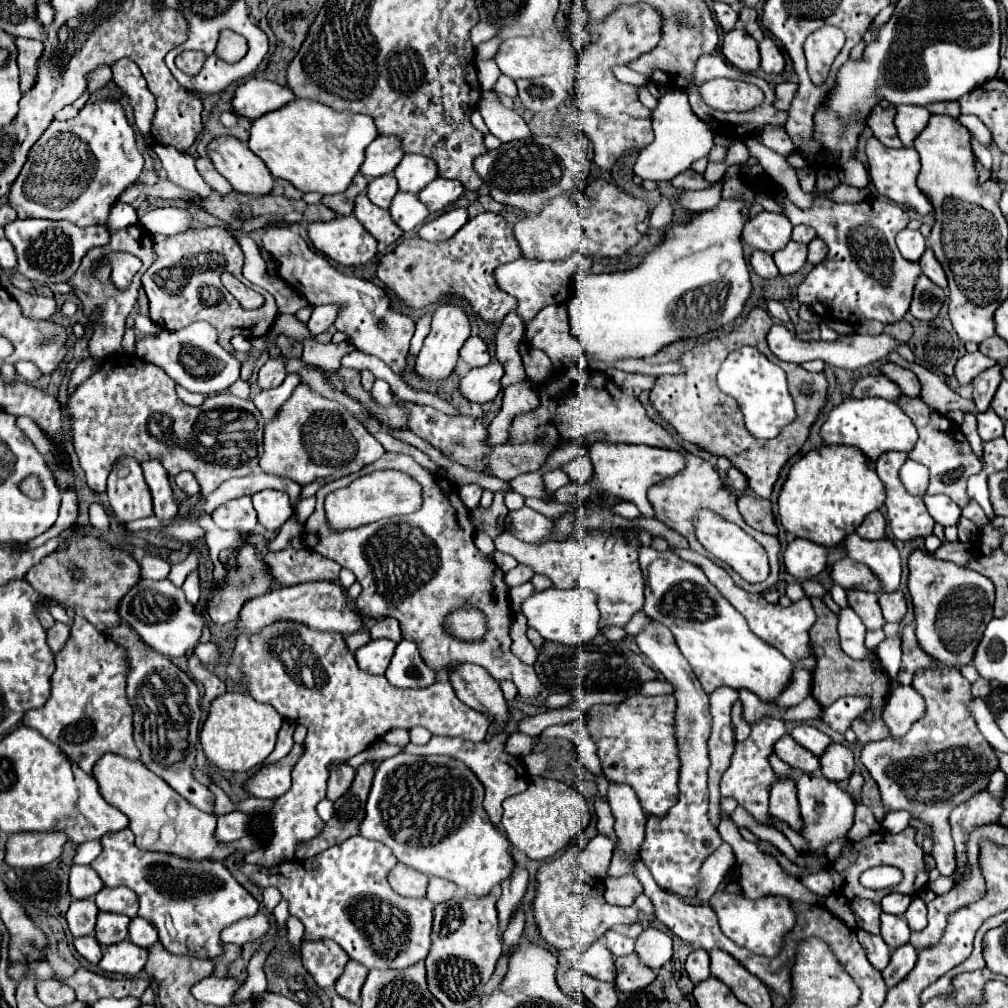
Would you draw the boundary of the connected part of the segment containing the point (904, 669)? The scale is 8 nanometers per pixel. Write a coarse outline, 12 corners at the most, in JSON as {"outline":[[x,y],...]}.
{"outline":[[915,626],[903,628],[903,664],[897,674],[901,684],[911,684],[919,668],[939,662],[919,648]]}

